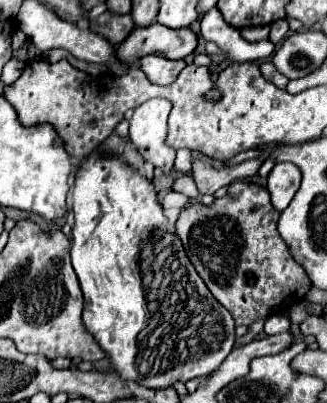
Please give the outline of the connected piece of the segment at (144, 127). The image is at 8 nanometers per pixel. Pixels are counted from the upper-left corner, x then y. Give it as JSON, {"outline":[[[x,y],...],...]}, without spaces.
{"outline":[[[149,99],[139,105],[129,121],[129,137],[147,161],[151,161],[155,167],[159,165],[163,173],[173,179],[175,151],[165,145],[167,117],[171,107],[173,105],[167,99]]]}

